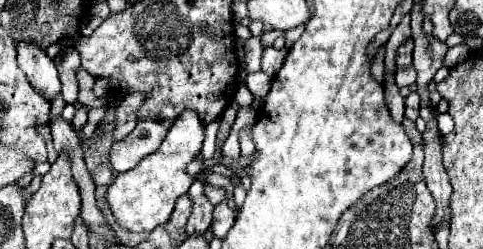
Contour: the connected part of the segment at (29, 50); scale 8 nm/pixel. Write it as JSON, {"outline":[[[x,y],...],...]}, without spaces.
{"outline":[[[20,43],[18,47],[18,67],[26,73],[34,91],[44,99],[52,101],[60,93],[60,77],[52,59],[46,51],[36,49],[34,43]]]}

